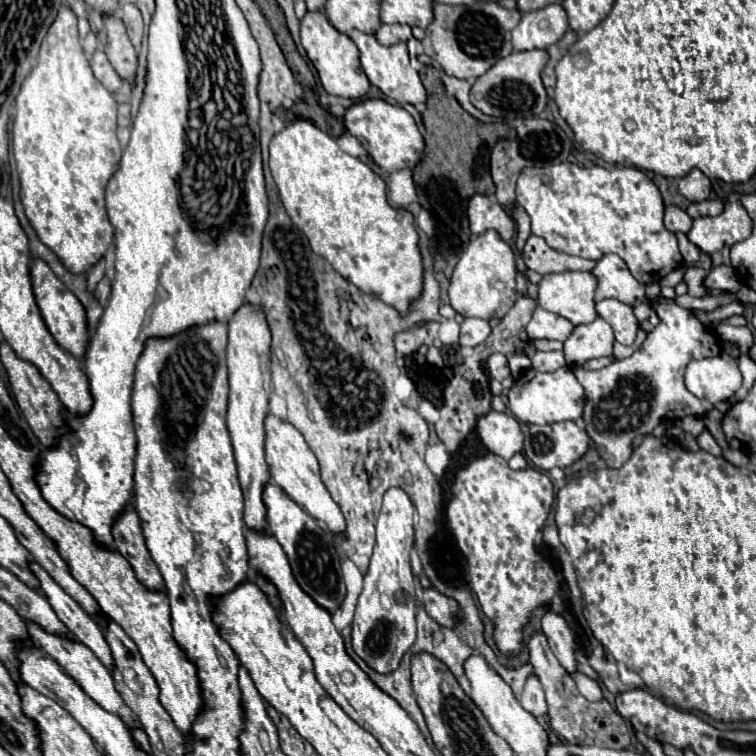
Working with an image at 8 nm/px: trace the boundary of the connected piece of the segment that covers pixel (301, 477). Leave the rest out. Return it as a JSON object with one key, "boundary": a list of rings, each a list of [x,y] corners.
{"boundary":[[[269,415],[265,419],[265,457],[271,469],[271,481],[275,485],[279,485],[297,505],[301,505],[313,519],[319,519],[327,531],[335,533],[335,535],[343,535],[345,533],[345,517],[341,513],[341,507],[337,507],[337,503],[333,501],[333,497],[329,495],[323,479],[321,479],[321,471],[319,471],[319,461],[313,455],[313,451],[309,451],[309,445],[305,443],[303,435],[287,421],[279,421],[277,417]]]}

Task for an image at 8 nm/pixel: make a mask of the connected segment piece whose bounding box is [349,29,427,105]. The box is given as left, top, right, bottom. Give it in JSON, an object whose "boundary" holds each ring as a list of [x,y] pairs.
{"boundary":[[[357,29],[349,31],[349,37],[357,45],[357,49],[361,51],[361,67],[363,67],[365,75],[369,77],[371,85],[379,87],[389,99],[397,101],[399,105],[403,105],[403,103],[411,103],[411,105],[425,103],[425,99],[427,99],[425,87],[421,83],[419,73],[409,65],[409,53],[407,53],[407,45],[405,43],[397,43],[397,45],[385,47],[385,45],[379,45],[373,35],[361,33]]]}

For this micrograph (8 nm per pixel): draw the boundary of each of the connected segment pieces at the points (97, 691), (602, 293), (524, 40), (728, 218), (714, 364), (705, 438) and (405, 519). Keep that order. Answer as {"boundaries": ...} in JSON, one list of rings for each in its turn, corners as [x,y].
{"boundaries":[[[[27,621],[25,625],[27,625],[27,631],[29,631],[31,639],[33,639],[51,659],[55,659],[55,661],[63,667],[63,671],[65,671],[67,675],[71,675],[71,677],[77,681],[77,685],[81,685],[81,689],[83,689],[95,703],[99,703],[105,711],[119,715],[127,727],[141,727],[141,723],[137,721],[135,713],[123,703],[123,699],[121,699],[119,693],[115,691],[115,687],[113,687],[113,677],[109,675],[109,669],[93,655],[93,651],[91,651],[89,647],[85,647],[85,645],[83,645],[81,641],[77,641],[77,639],[63,637],[63,635],[53,635],[53,633],[45,631],[39,623]]],[[[613,253],[603,255],[591,273],[597,277],[595,301],[613,297],[627,305],[633,305],[635,301],[645,297],[645,285],[641,285],[629,273],[625,261],[619,255],[613,255]]],[[[547,5],[539,11],[525,13],[513,29],[513,51],[547,49],[567,31],[567,15],[561,5]]],[[[739,201],[727,203],[725,211],[717,217],[699,217],[693,221],[687,233],[689,241],[695,243],[703,253],[721,251],[725,245],[731,247],[751,235],[751,219]]],[[[717,355],[689,363],[685,371],[685,387],[699,399],[719,403],[735,395],[741,387],[741,371],[731,355]]],[[[705,429],[701,435],[697,435],[697,445],[699,445],[701,449],[705,449],[707,453],[715,455],[715,457],[721,457],[721,455],[723,455],[723,451],[721,451],[719,443],[715,441],[715,437],[713,437],[707,429]]],[[[391,487],[385,493],[383,509],[377,519],[377,543],[351,623],[353,651],[381,675],[395,671],[405,651],[415,641],[415,579],[409,567],[409,553],[413,549],[413,511],[415,507],[403,489]]]]}

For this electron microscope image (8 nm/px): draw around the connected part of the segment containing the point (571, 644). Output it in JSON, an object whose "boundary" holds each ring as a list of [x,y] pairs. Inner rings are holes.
{"boundary":[[[547,611],[543,615],[543,633],[549,639],[549,647],[559,659],[559,663],[567,669],[569,675],[577,673],[577,659],[575,659],[575,637],[569,631],[565,619],[553,611]]]}

